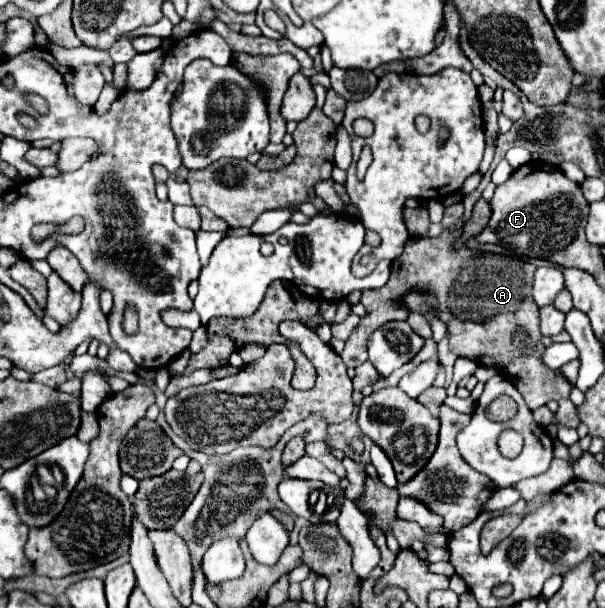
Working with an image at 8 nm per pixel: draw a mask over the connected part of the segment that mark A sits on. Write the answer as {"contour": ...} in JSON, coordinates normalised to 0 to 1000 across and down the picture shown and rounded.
{"contour":[[[765,331],[749,334],[742,340],[736,340],[736,357],[732,357],[732,383],[719,393],[676,393],[669,400],[669,413],[663,416],[663,423],[656,429],[650,429],[646,436],[646,456],[636,465],[636,472],[630,475],[607,475],[597,485],[597,502],[603,505],[607,518],[597,521],[593,535],[580,544],[570,574],[564,581],[564,590],[574,604],[593,604],[597,597],[607,594],[607,558],[610,551],[626,541],[633,531],[640,528],[656,528],[656,525],[669,525],[676,518],[676,512],[666,512],[663,505],[646,505],[646,492],[660,492],[660,485],[666,485],[666,479],[673,479],[673,472],[712,472],[712,479],[719,479],[719,485],[726,485],[726,521],[739,531],[742,541],[742,571],[755,587],[772,587],[792,600],[828,600],[828,613],[841,620],[841,627],[851,633],[851,640],[864,650],[868,663],[874,666],[874,673],[888,673],[894,666],[901,666],[904,660],[921,660],[924,673],[921,673],[921,689],[924,696],[937,699],[937,702],[954,702],[957,699],[957,686],[954,686],[954,669],[947,666],[947,660],[940,656],[940,646],[947,640],[947,633],[927,617],[927,610],[907,607],[894,590],[898,590],[898,577],[901,567],[894,564],[898,551],[891,544],[891,505],[881,495],[878,485],[878,472],[881,472],[881,452],[884,452],[884,436],[878,436],[874,429],[861,429],[851,423],[831,423],[831,419],[812,419],[812,416],[779,416],[775,410],[762,406],[759,413],[745,413],[749,396],[762,387],[762,377],[745,387],[742,373],[749,367],[755,367],[765,357]]]}

